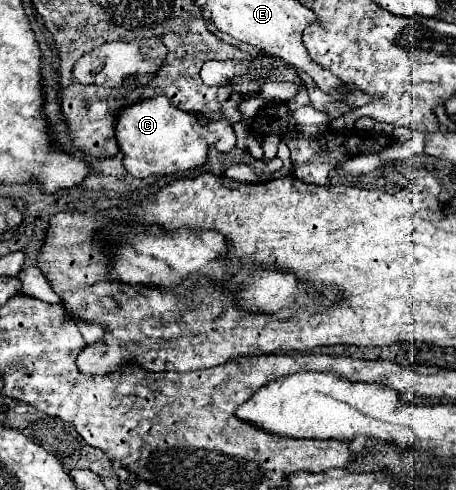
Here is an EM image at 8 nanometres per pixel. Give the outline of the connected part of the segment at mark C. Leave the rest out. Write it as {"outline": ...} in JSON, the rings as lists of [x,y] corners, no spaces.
{"outline":[[[165,96],[141,100],[119,112],[115,130],[119,148],[123,152],[123,166],[135,178],[199,170],[207,164],[211,146],[227,154],[235,148],[237,140],[233,126],[226,119],[207,122],[203,116],[195,116],[175,108]]]}

